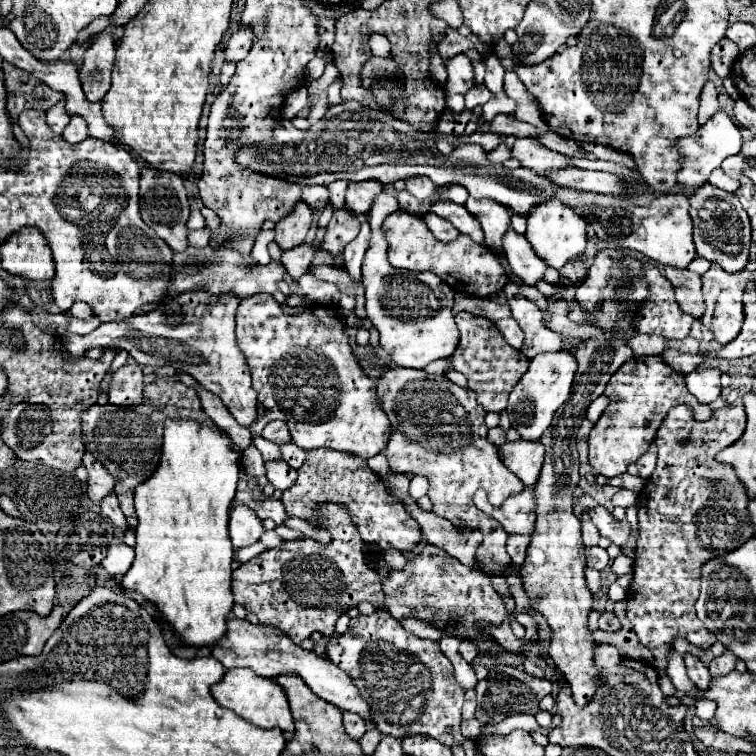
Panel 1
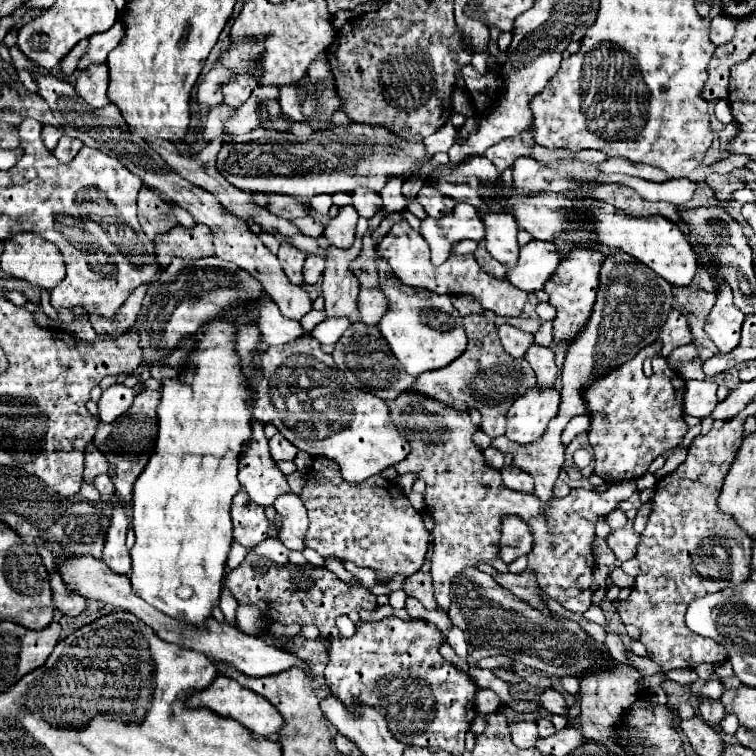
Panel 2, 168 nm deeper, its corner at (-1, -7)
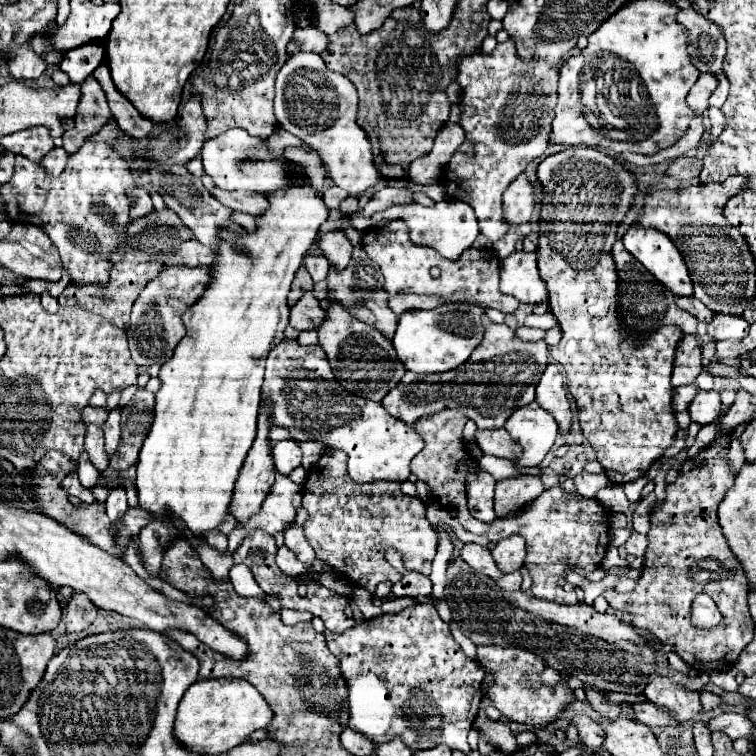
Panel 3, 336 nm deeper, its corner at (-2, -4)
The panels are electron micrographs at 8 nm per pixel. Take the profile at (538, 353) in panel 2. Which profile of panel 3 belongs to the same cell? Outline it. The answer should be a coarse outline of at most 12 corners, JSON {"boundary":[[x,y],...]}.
{"boundary":[[548,365],[536,385],[536,403],[572,427],[570,399],[558,365]]}

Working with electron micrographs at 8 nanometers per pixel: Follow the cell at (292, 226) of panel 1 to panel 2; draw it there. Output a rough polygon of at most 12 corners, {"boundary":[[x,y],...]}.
{"boundary":[[281,242],[277,258],[293,284],[301,284],[305,252]]}

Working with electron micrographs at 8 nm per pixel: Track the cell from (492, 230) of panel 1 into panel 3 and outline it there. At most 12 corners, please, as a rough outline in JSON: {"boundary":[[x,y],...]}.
{"boundary":[[468,203],[392,205],[374,225],[404,221],[414,245],[446,259],[472,247],[478,221]]}

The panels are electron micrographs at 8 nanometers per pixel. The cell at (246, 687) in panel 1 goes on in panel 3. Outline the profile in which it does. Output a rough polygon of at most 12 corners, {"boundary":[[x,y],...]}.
{"boundary":[[200,679],[178,705],[174,737],[220,755],[272,721],[244,679]]}

